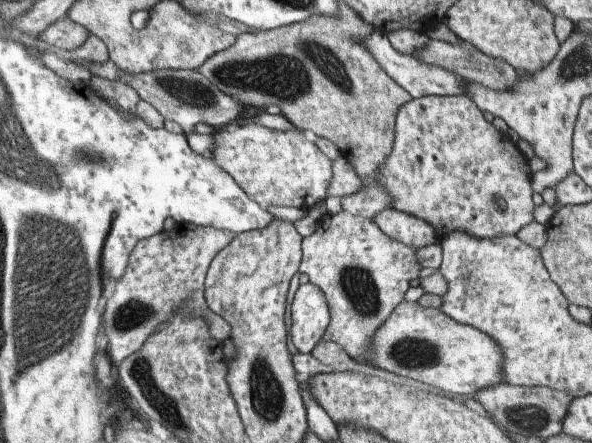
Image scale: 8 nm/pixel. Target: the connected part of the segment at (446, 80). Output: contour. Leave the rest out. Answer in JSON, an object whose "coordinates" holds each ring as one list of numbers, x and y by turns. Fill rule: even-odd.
{"coordinates":[[374,29,359,39,359,45,376,61,376,64,386,73,386,76,399,87,402,87,411,98,465,95,465,85,468,82,440,67,425,65,408,54,396,52,387,41,386,33]]}

